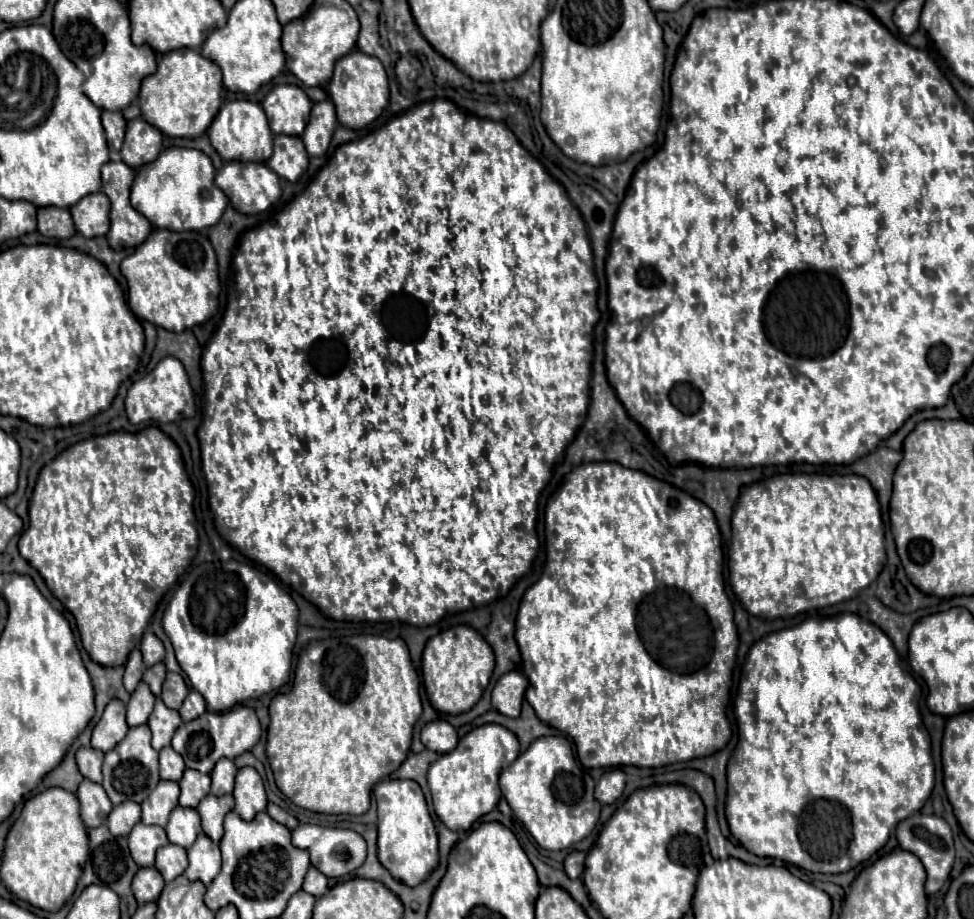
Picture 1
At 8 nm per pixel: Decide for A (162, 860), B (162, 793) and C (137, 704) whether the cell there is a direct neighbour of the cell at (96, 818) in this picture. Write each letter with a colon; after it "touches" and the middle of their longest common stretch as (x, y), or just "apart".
A: apart
B: apart
C: apart

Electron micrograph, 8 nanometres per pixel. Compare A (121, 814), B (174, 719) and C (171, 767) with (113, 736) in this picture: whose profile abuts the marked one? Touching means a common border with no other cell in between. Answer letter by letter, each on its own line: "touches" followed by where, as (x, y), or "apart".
A: apart
B: apart
C: apart

